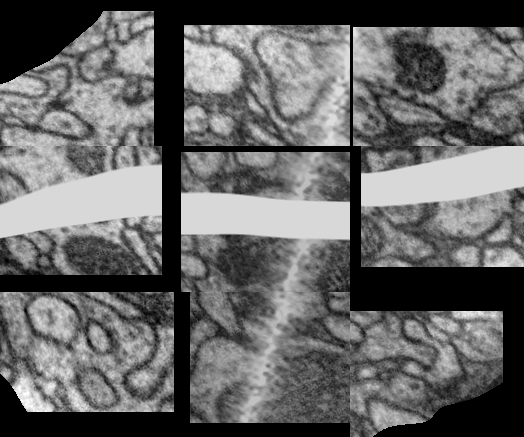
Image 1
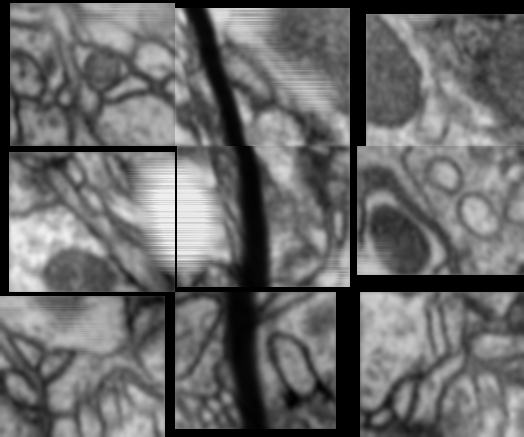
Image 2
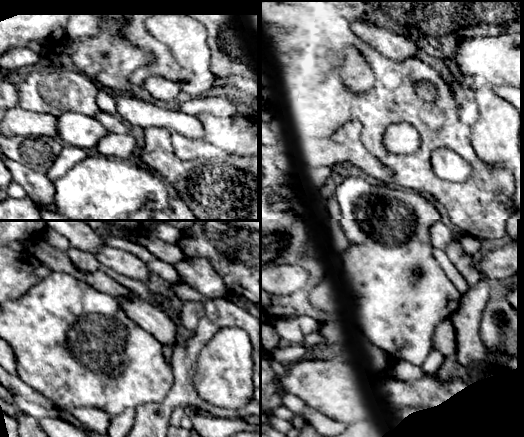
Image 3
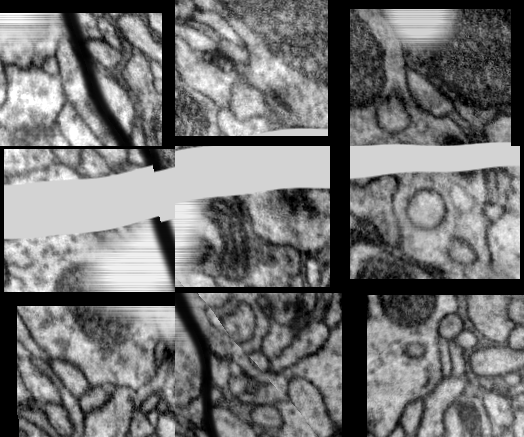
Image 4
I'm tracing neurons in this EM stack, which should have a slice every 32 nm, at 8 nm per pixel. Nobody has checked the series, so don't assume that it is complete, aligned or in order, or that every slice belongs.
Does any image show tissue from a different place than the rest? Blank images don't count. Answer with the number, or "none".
none

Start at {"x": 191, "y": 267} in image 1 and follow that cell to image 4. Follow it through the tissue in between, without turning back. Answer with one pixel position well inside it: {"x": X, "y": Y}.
{"x": 308, "y": 302}

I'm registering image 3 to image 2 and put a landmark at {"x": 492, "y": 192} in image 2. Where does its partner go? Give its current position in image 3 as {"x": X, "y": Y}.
{"x": 456, "y": 138}

